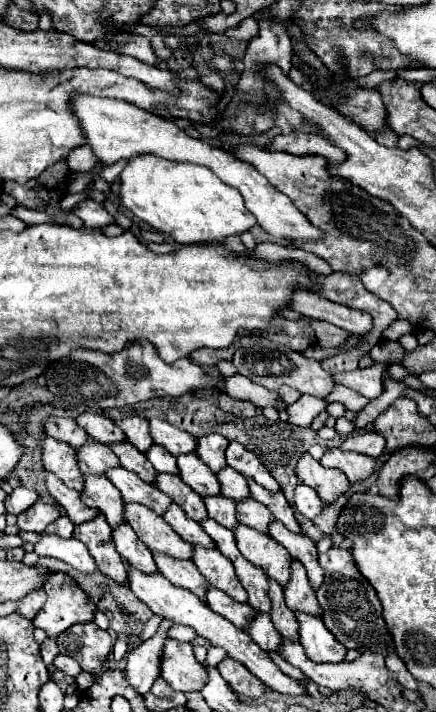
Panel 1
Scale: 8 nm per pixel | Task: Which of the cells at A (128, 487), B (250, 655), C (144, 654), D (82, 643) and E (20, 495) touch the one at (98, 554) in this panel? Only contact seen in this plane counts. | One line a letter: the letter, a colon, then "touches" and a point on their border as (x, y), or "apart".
A: apart
B: touches (126, 574)
C: apart
D: apart
E: apart

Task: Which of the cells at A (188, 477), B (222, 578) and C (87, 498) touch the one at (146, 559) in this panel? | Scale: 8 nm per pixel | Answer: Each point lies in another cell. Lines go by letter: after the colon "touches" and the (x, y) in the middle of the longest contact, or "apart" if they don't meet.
A: apart
B: apart
C: touches (117, 523)

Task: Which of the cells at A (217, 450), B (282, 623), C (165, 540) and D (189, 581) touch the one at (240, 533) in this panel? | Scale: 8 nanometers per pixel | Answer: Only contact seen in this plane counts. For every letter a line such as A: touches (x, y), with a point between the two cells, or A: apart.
A: apart
B: touches (276, 580)
C: apart
D: apart

